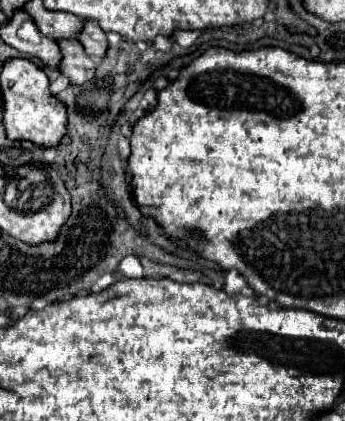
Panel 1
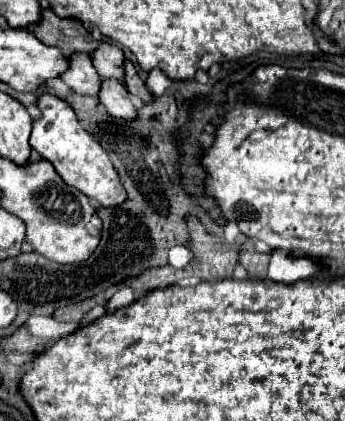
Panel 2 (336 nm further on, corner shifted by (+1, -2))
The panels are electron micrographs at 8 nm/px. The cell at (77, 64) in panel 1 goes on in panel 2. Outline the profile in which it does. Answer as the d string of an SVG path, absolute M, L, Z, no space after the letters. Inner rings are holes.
M102 79L102 89L100 89L100 103L106 107L106 111L112 117L132 121L136 119L136 107L132 105L128 97L126 85L122 85L116 79Z

